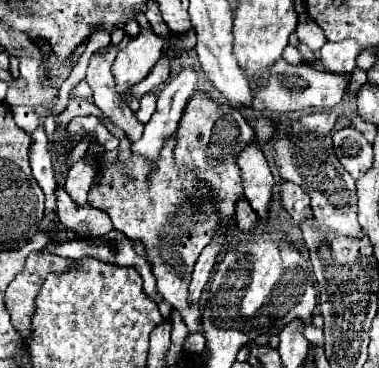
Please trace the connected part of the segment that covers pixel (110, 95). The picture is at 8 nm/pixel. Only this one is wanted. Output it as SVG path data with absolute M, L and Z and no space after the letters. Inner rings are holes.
M117 46L107 48L107 52L99 54L95 52L91 56L91 64L87 68L87 84L93 90L95 104L109 116L113 124L117 124L129 138L129 142L135 142L143 134L143 124L133 116L127 102L123 102L115 78L111 74L111 64L117 56Z

